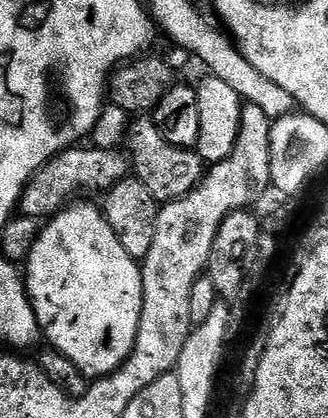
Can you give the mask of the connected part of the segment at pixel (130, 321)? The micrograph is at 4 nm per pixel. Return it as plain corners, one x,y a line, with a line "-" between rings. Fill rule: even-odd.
74,202
70,204
68,208
64,208
58,216
53,217
52,220
42,227
41,233
37,236
37,241
27,261
29,273
26,271
23,279
29,293
29,303
32,304
35,310
35,318
39,322
41,335
47,341
48,347
62,352
87,378
100,378
112,374
127,359
135,346
135,338
139,330
141,307
143,306
143,282
141,281
140,263
133,260
131,254
127,254
127,250
123,250
123,242
119,242
119,238
115,238
115,230
111,230
111,226
106,222
104,211
98,205
96,208
93,204
81,203

